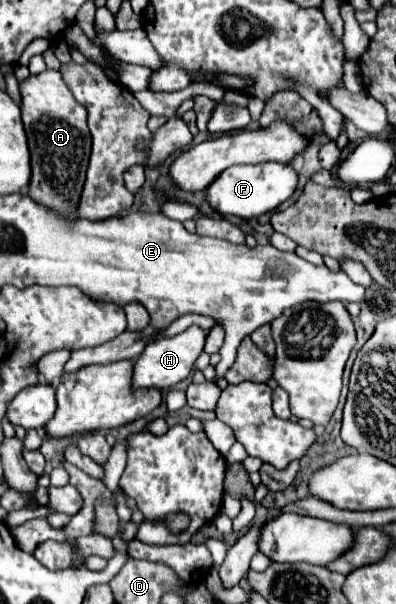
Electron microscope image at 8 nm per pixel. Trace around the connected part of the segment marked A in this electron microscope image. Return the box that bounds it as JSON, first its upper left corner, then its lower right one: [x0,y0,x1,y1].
[21,71,91,219]

